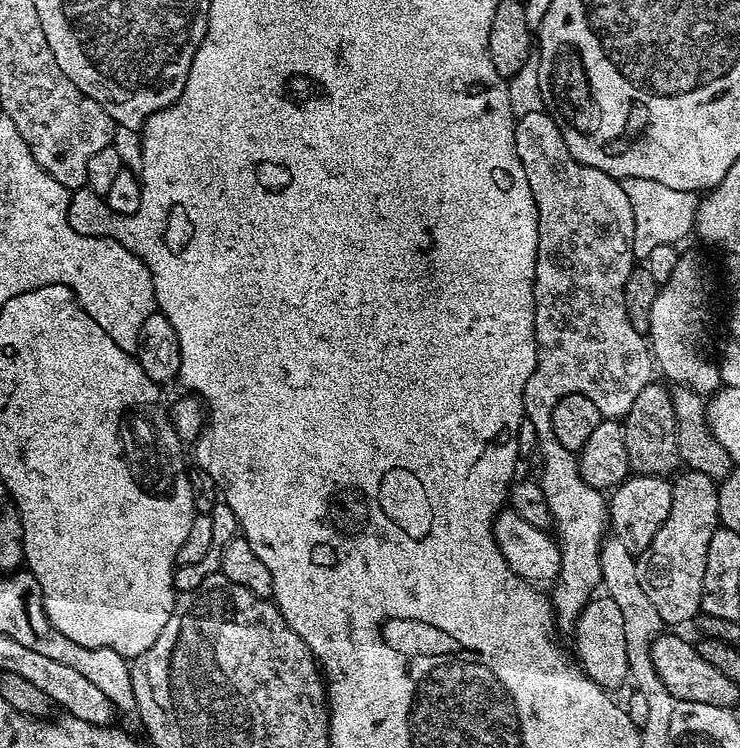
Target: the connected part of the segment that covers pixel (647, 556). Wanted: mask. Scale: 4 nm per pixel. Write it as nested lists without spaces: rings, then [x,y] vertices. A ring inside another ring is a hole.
[[[684,470],[671,481],[671,486],[672,501],[666,522],[654,534],[652,545],[635,557],[638,582],[665,625],[680,624],[701,611],[706,550],[712,531],[718,526],[717,485],[708,476]]]

